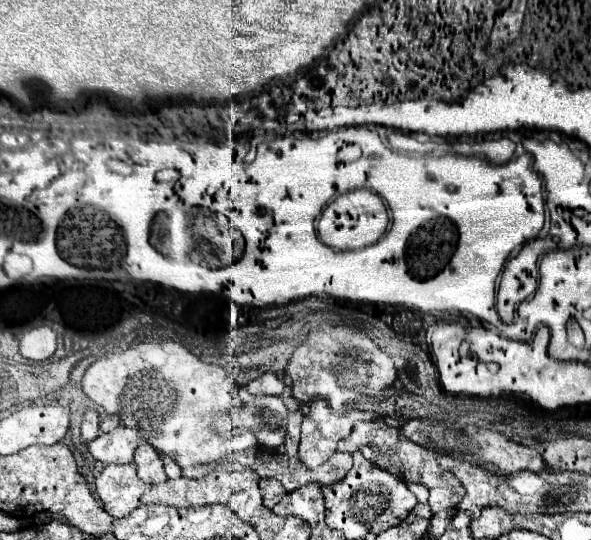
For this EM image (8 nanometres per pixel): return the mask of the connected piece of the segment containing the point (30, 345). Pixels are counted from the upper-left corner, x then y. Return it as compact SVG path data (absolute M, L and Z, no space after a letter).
M42 325L22 335L20 353L30 361L46 361L54 355L56 345L58 345L56 333L48 325Z

